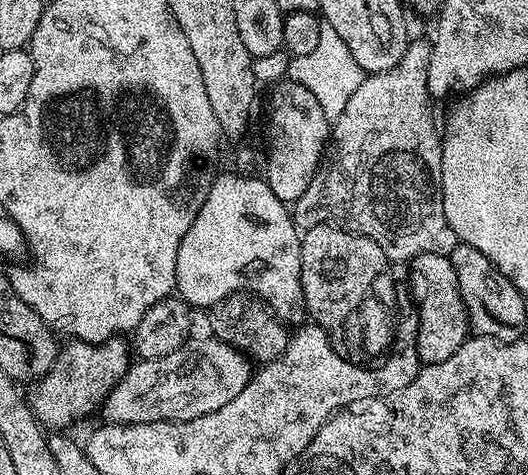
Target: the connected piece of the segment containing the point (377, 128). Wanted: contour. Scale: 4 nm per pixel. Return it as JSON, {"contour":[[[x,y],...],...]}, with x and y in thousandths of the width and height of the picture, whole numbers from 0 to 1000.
{"contour":[[[788,80],[775,88],[752,143],[703,154],[678,185],[653,232],[627,261],[623,295],[591,383],[553,432],[555,465],[566,484],[638,472],[706,503],[737,552],[778,552],[799,535],[852,537],[867,512],[837,436],[837,284],[826,267],[822,206],[813,198],[816,88]]]}

